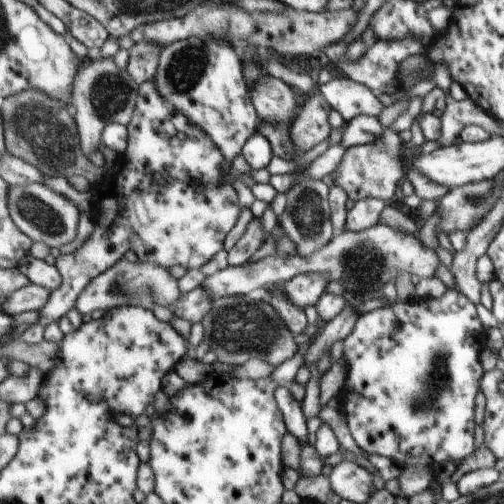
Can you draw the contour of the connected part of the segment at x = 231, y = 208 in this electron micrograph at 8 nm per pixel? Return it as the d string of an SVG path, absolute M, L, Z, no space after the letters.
M146 80L142 82L140 88L138 88L138 98L136 99L136 108L132 112L132 118L127 124L128 131L128 144L126 150L121 155L120 168L118 168L118 174L108 174L106 178L101 178L95 187L92 187L89 191L92 194L92 214L94 218L94 230L91 235L85 240L83 245L75 252L69 254L60 254L58 256L55 265L61 273L62 284L52 291L48 302L40 308L38 323L44 328L46 326L54 326L54 322L60 322L72 308L76 306L76 299L80 296L80 292L85 290L87 284L93 278L96 278L101 272L104 272L107 268L110 268L113 264L116 264L120 259L124 257L124 254L128 250L132 250L138 256L139 260L145 263L160 264L164 268L172 268L173 266L184 266L186 269L200 269L204 264L209 262L214 255L224 248L224 238L228 235L228 232L235 226L238 220L238 212L240 212L240 206L238 206L238 196L236 196L236 190L232 188L232 184L220 184L220 176L228 172L230 162L226 162L225 155L222 154L222 150L214 142L209 135L206 134L199 126L194 126L194 122L190 122L190 118L186 118L186 114L178 112L166 98L162 98L162 94L158 94L158 84L152 80Z

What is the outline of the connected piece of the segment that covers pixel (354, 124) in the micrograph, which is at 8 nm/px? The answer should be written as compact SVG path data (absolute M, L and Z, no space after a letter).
M360 115L348 121L344 132L342 132L342 146L344 148L356 146L357 144L368 144L382 136L385 128L378 117Z

